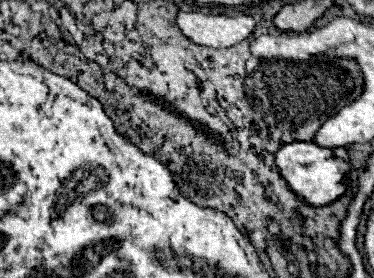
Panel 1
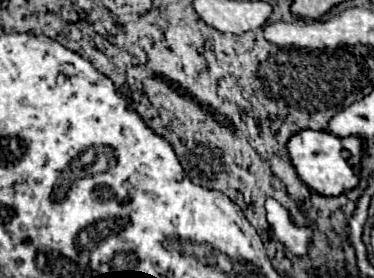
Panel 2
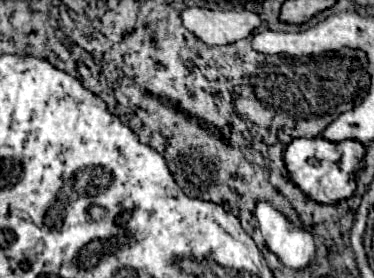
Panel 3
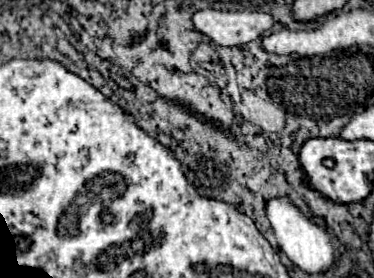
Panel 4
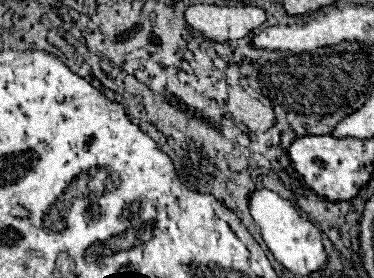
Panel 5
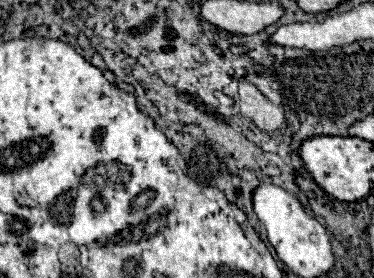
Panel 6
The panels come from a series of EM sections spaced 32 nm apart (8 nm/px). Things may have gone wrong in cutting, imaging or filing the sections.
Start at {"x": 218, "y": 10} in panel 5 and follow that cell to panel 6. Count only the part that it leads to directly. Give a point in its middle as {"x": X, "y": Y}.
{"x": 243, "y": 18}

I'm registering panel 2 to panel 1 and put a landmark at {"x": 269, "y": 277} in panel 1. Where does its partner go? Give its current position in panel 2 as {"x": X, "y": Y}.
{"x": 270, "y": 266}

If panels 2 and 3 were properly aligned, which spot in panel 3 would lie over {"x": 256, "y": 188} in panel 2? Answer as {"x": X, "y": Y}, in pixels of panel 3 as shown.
{"x": 251, "y": 200}

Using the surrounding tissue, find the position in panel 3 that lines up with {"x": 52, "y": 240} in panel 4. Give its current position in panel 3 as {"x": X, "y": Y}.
{"x": 38, "y": 234}

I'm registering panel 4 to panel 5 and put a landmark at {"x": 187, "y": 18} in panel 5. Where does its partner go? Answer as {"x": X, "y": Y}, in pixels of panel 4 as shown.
{"x": 197, "y": 22}

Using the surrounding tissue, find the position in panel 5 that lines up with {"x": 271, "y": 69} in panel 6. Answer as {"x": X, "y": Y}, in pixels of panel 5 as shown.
{"x": 259, "y": 70}

